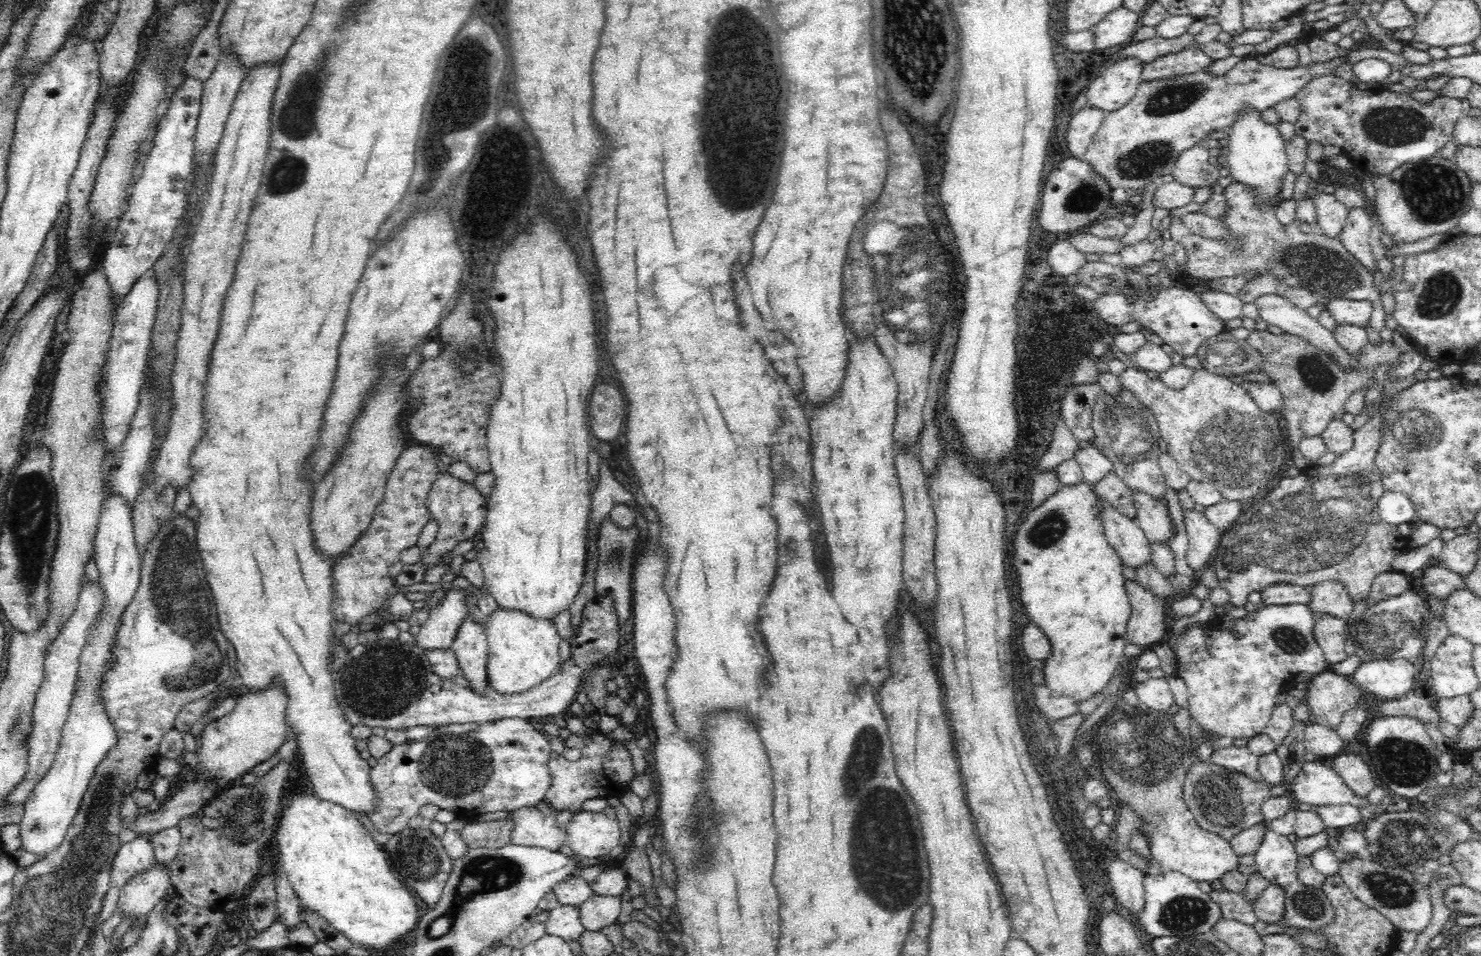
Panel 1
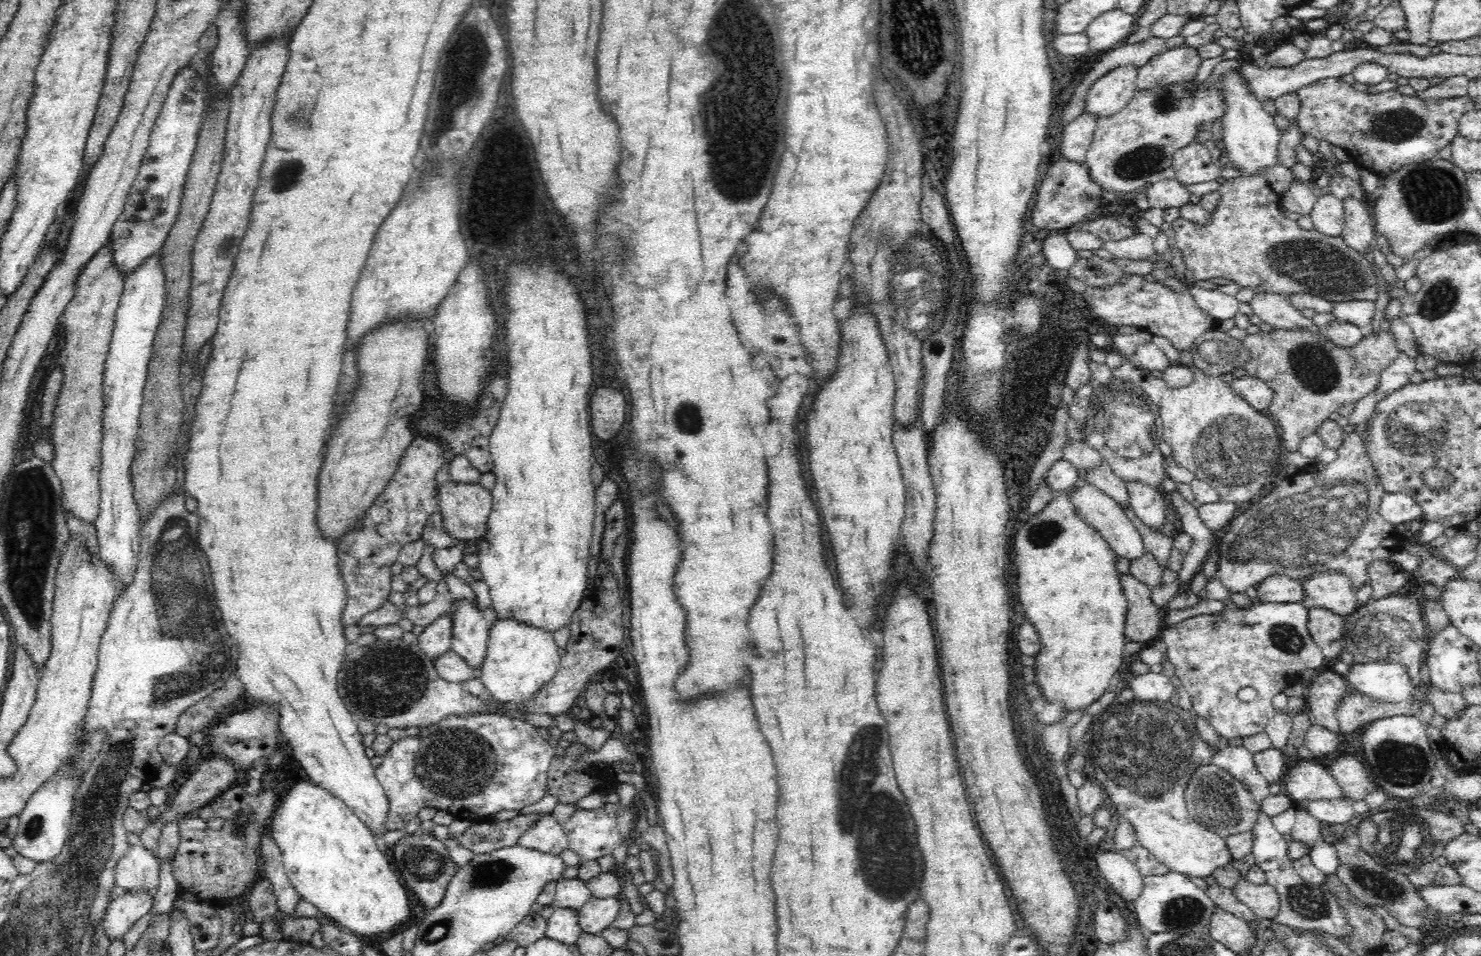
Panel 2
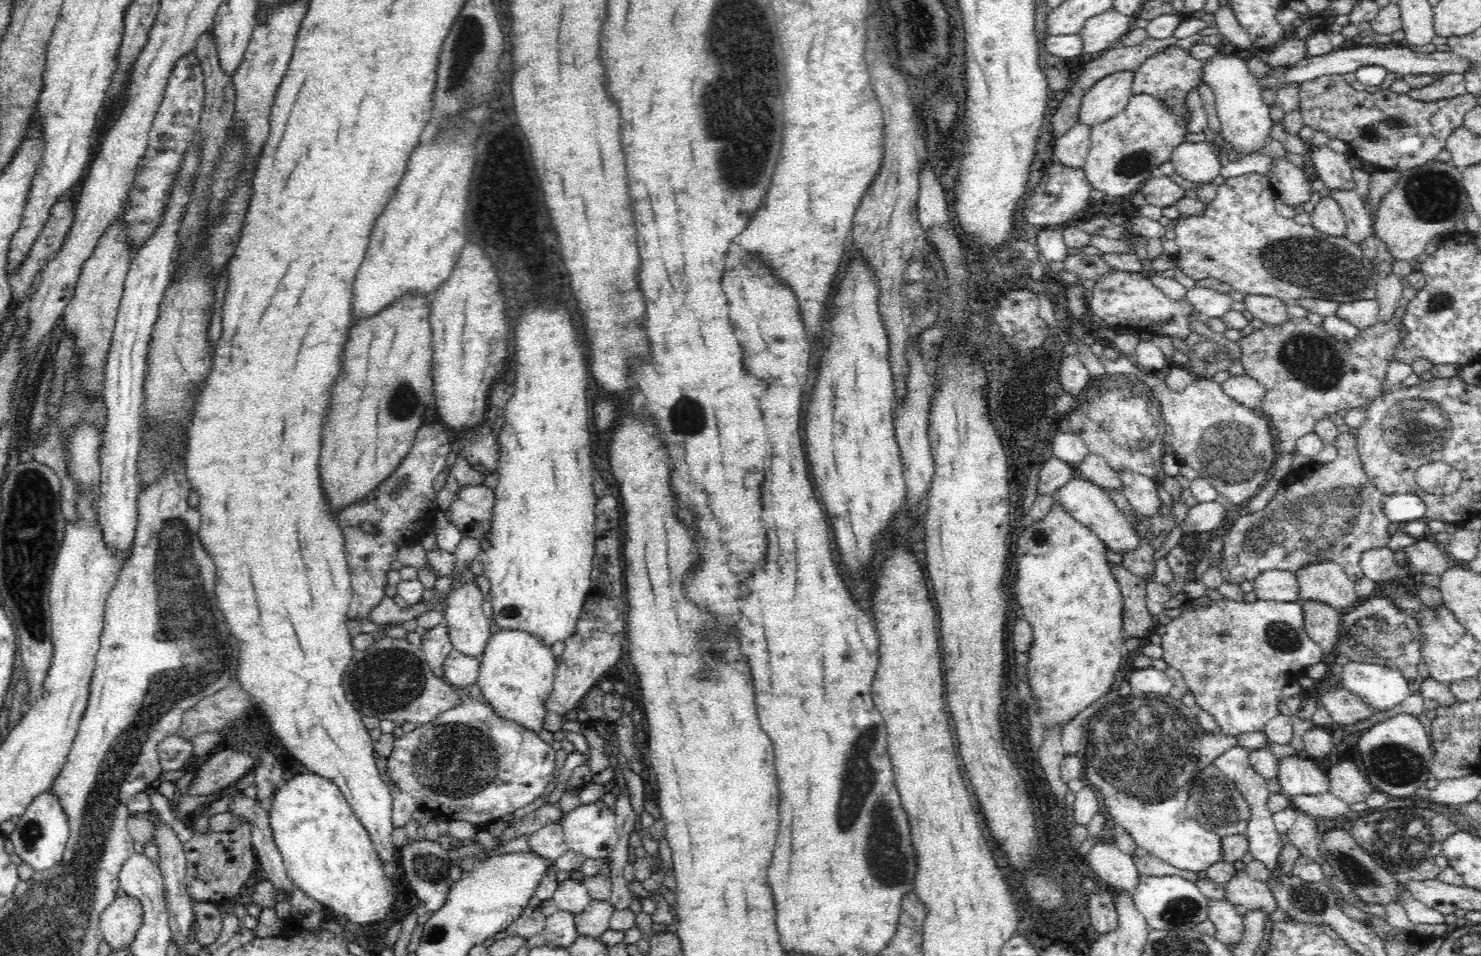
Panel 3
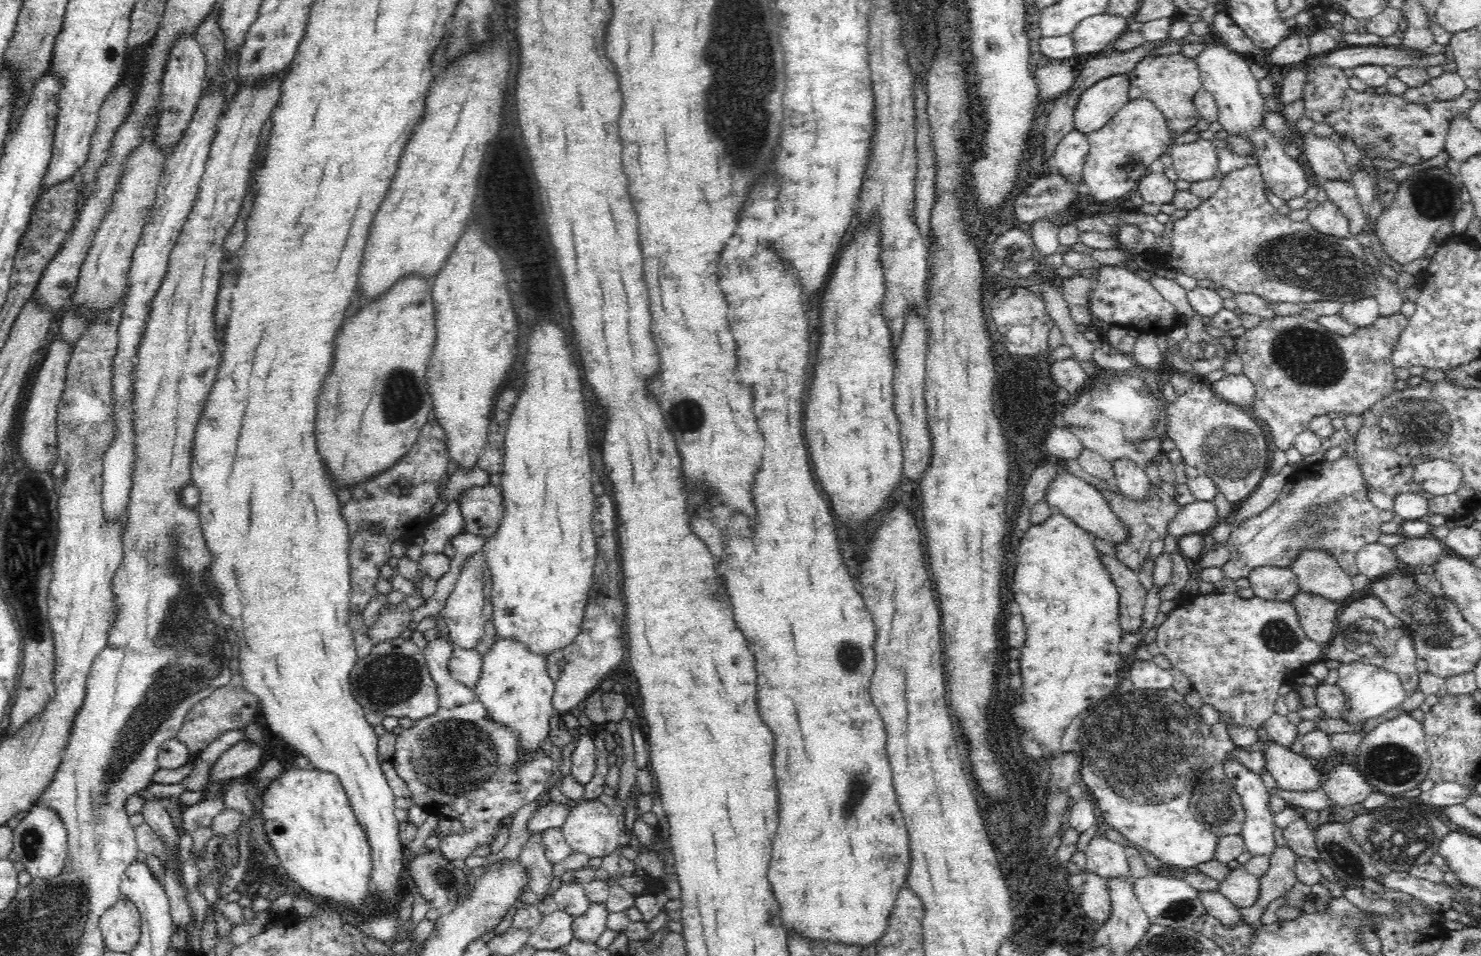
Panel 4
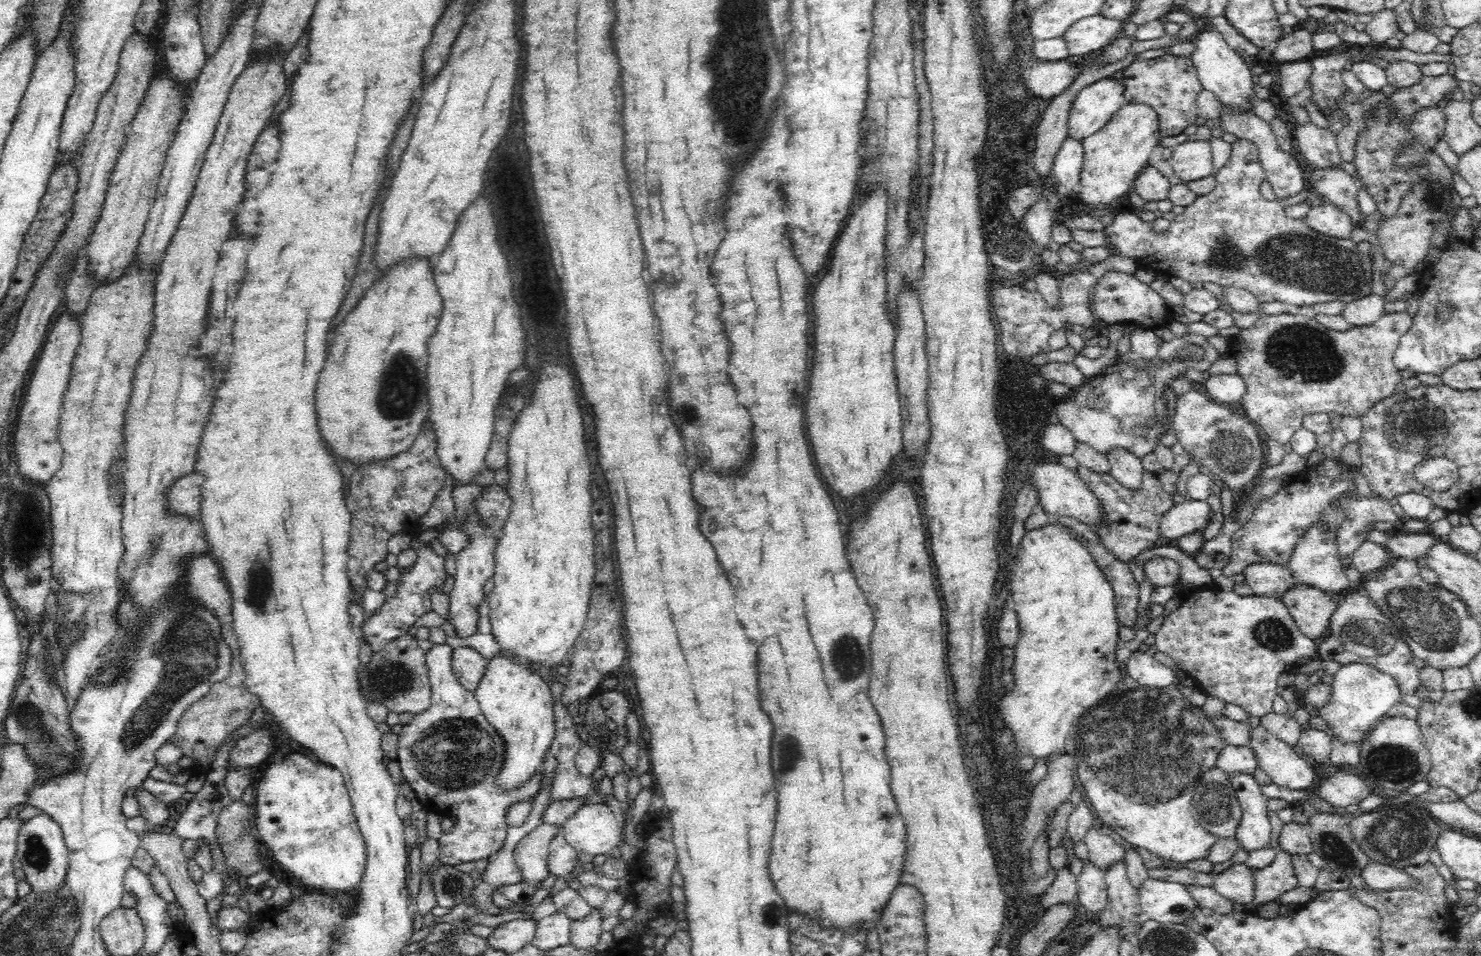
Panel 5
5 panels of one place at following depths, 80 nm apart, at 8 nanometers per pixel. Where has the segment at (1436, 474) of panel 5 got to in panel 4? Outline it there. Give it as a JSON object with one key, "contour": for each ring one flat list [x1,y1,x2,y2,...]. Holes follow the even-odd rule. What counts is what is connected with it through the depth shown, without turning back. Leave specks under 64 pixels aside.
{"contour":[[1425,460,1415,468,1413,480,1430,495,1446,496,1458,491,1463,473,1450,461]]}

